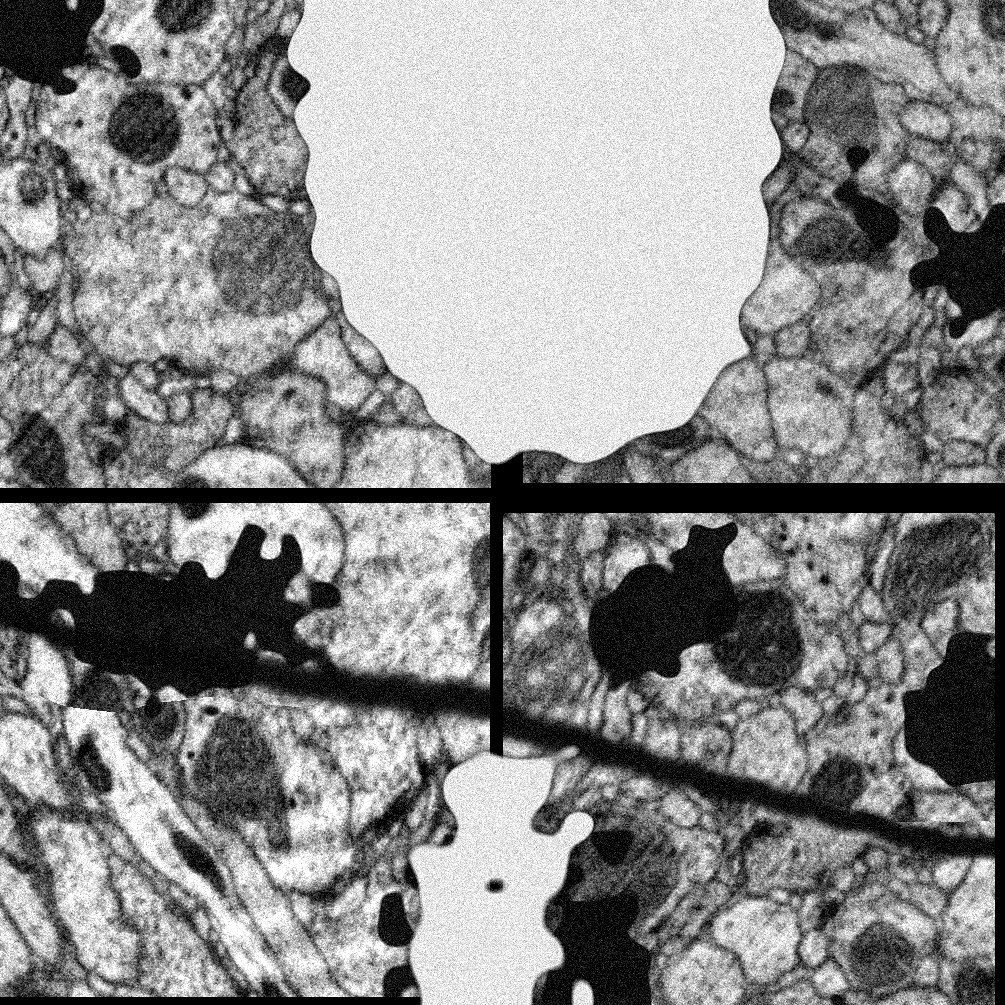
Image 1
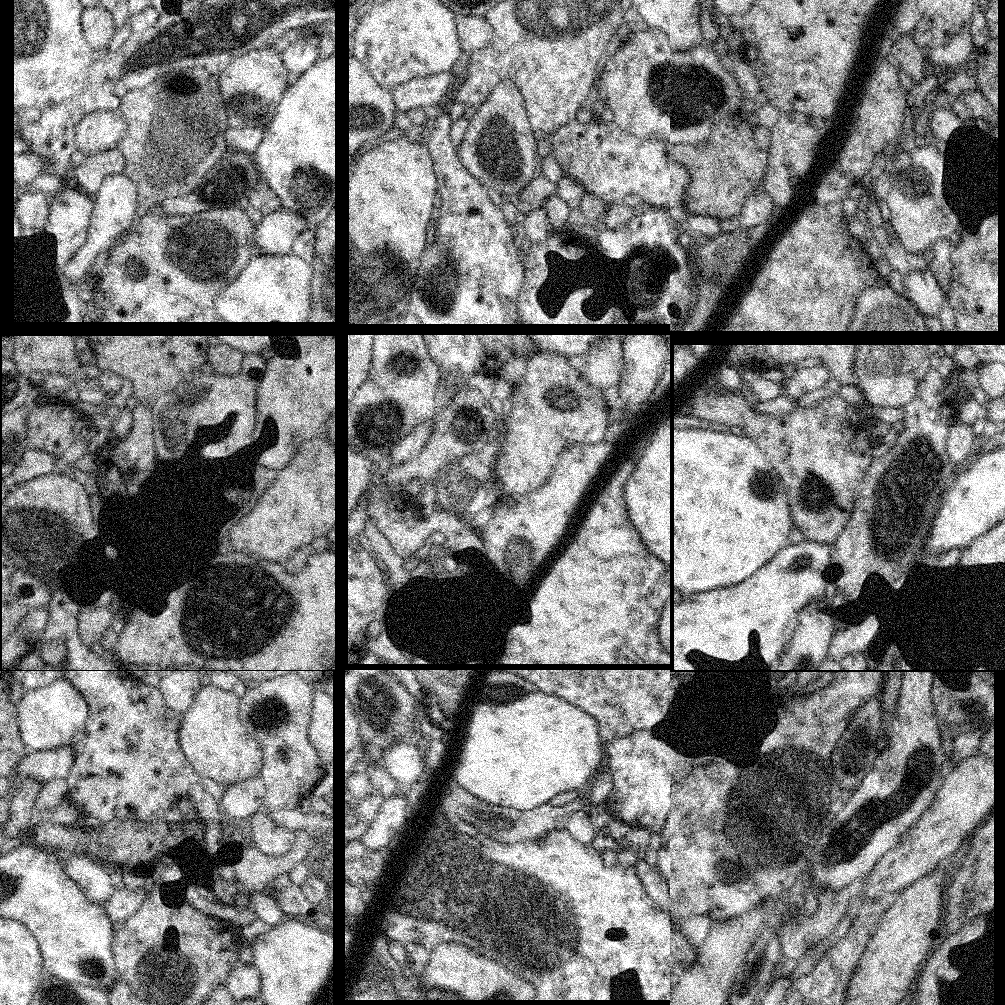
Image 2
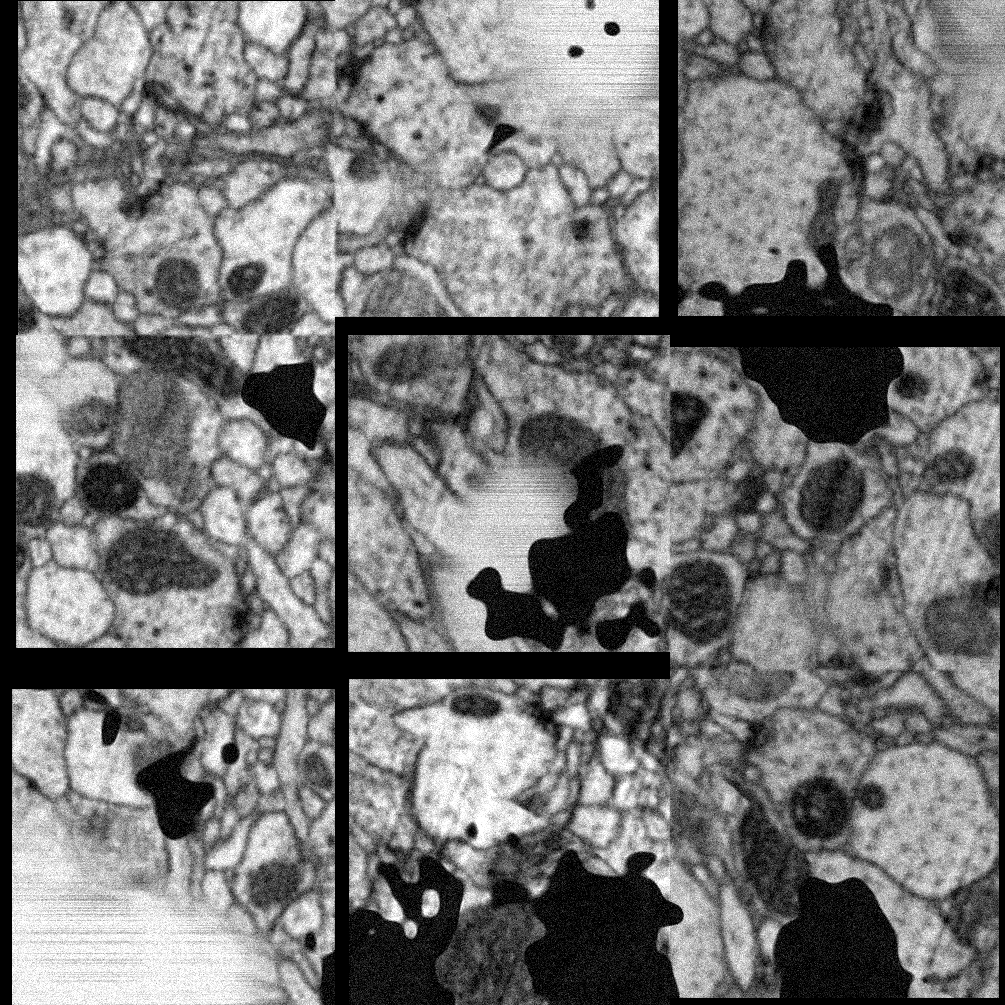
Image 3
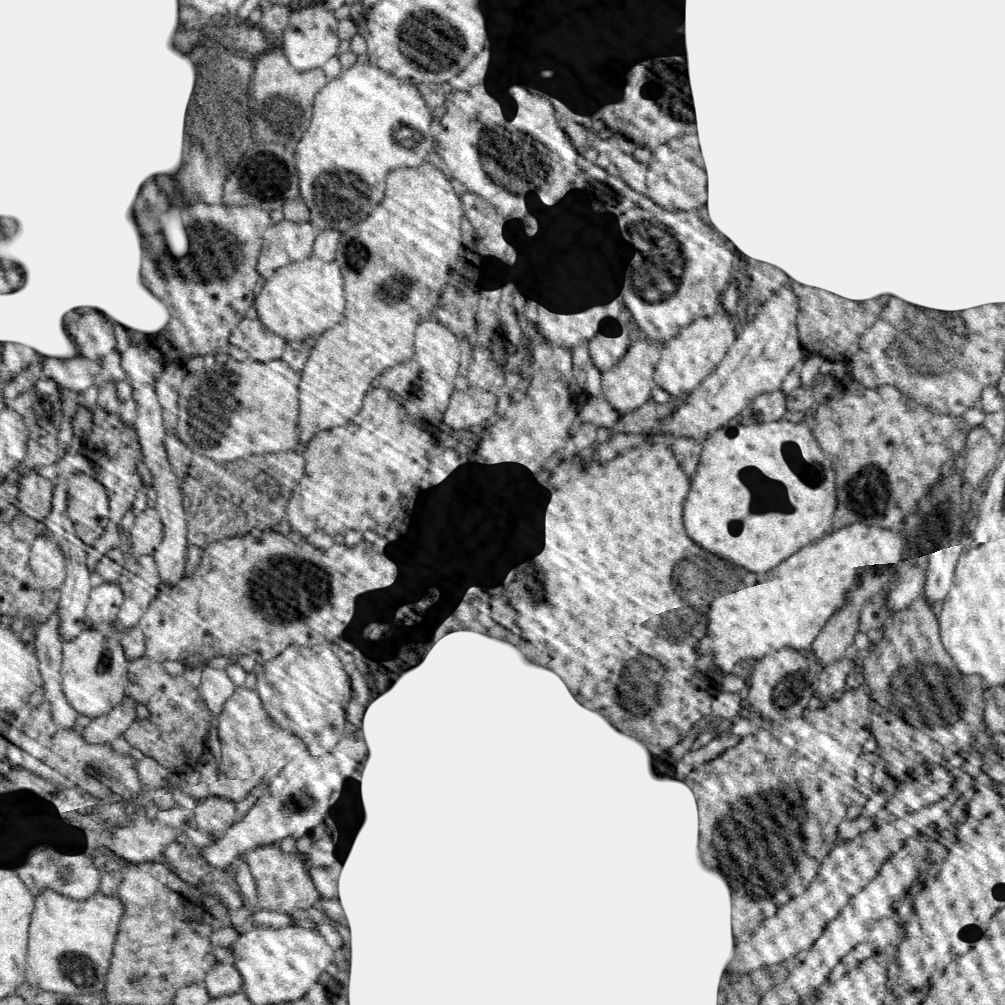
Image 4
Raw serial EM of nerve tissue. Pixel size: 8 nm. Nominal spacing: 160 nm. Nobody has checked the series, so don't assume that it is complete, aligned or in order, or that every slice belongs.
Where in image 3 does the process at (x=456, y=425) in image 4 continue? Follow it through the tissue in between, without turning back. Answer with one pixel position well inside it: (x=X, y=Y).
(x=901, y=32)

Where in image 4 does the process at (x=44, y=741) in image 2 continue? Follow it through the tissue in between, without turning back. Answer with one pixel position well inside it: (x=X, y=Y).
(x=93, y=673)

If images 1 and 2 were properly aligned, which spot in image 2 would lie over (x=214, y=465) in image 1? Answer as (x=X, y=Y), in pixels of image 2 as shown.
(x=735, y=458)

